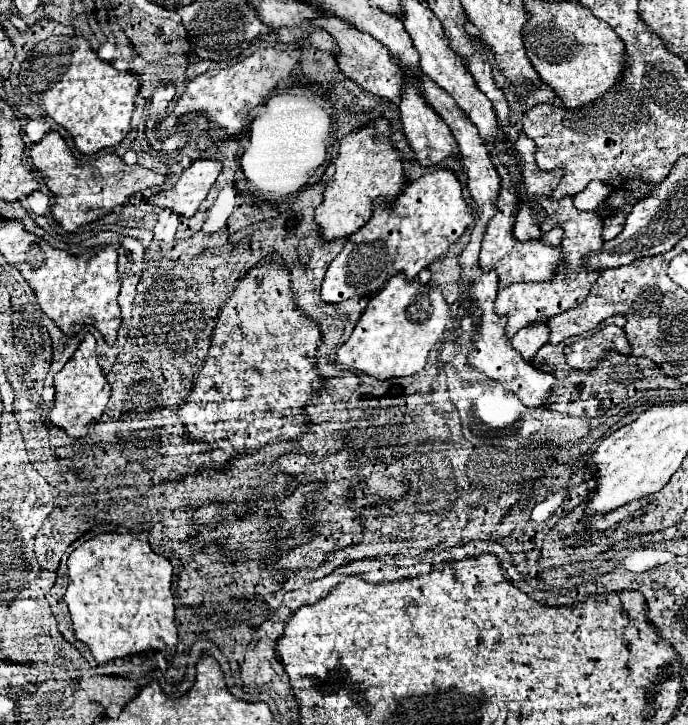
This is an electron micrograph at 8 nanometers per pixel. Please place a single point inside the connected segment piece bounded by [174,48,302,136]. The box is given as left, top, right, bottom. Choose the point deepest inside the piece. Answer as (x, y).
(227, 96)

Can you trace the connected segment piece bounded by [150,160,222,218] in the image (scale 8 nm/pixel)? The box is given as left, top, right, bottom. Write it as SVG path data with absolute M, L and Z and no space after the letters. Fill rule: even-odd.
M194 160L170 190L152 194L150 202L190 218L204 202L220 170L222 170L222 162L218 160Z

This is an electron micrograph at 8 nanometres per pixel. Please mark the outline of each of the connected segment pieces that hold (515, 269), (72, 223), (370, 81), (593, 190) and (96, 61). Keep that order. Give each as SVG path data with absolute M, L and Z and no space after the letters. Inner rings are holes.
M492 156L492 160L502 178L502 190L500 190L500 196L496 202L498 212L496 212L496 216L490 218L484 240L482 240L480 266L484 270L496 270L498 278L500 278L500 286L514 284L514 282L548 282L548 280L552 280L552 276L556 276L556 270L562 264L562 248L550 248L550 246L538 244L538 242L520 242L514 238L513 226L518 212L517 193L512 188L506 168L496 160L496 156Z
M56 130L46 132L40 142L32 144L28 154L30 154L28 156L30 164L36 170L42 170L46 186L56 196L56 202L52 206L52 216L66 232L74 232L78 226L104 216L114 206L124 204L124 200L134 196L136 192L164 182L164 176L156 174L154 170L148 170L140 164L128 166L116 154L104 154L94 160L78 158L68 148L68 144L60 136L60 132L56 132Z
M322 12L320 18L312 20L312 24L314 24L314 26L320 26L322 30L326 30L326 32L334 38L334 42L336 42L336 46L338 46L334 58L336 58L340 70L344 72L344 76L356 80L366 92L376 94L376 96L380 96L380 98L388 98L388 100L394 102L394 104L400 104L402 72L400 72L398 64L392 62L392 58L390 58L390 54L388 54L388 48L386 48L384 44L380 44L376 38L372 38L372 36L368 36L368 34L356 30L356 28L350 26L348 22L344 22L344 20L340 20L340 18L332 18L332 16L326 14L326 12Z
M592 182L592 184L588 184L588 188L584 192L574 196L574 206L578 210L596 210L600 206L600 202L608 198L610 192L612 192L612 188L608 188L606 184Z
M50 36L36 44L34 62L38 68L20 68L20 94L40 104L48 116L66 128L82 154L116 146L130 130L138 78L130 72L116 70L102 60L90 42L82 36Z

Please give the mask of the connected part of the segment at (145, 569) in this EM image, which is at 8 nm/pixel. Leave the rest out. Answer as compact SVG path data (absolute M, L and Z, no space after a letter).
M104 532L92 536L68 556L68 588L64 602L70 610L76 638L92 650L96 662L110 662L148 650L158 650L166 658L172 658L178 644L178 632L174 624L174 602L170 586L172 564L168 558L152 552L148 538L136 538L136 532Z

